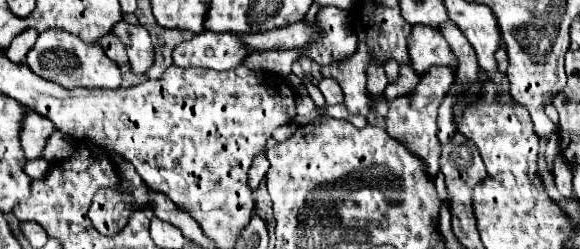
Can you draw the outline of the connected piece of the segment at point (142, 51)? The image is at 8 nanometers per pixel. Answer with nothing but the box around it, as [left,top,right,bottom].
[114,20,154,74]

